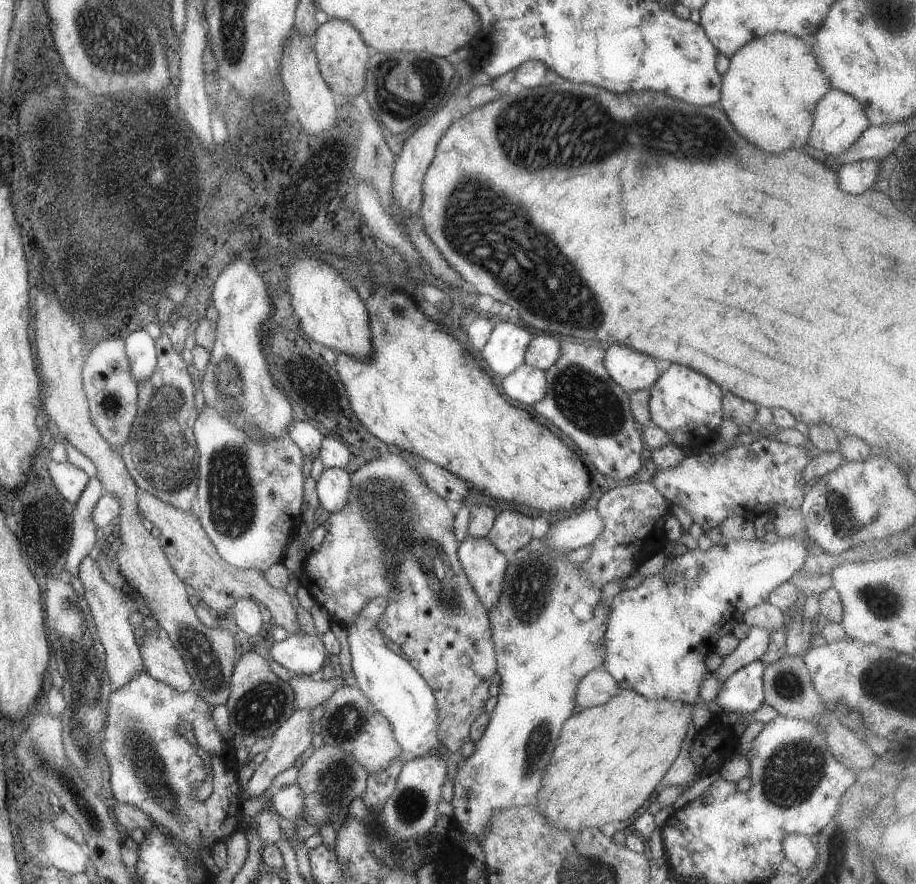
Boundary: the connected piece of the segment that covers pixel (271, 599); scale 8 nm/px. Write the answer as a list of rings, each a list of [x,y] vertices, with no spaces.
[[[136,490],[136,505],[141,517],[145,517],[159,530],[159,544],[168,560],[169,566],[184,586],[191,586],[197,600],[202,600],[220,616],[228,613],[237,600],[245,597],[266,606],[270,612],[271,624],[284,628],[289,635],[304,634],[298,625],[295,609],[284,589],[274,589],[265,579],[264,573],[257,569],[240,569],[227,564],[216,551],[203,527],[195,516],[195,511],[185,512],[161,502],[158,498]]]

